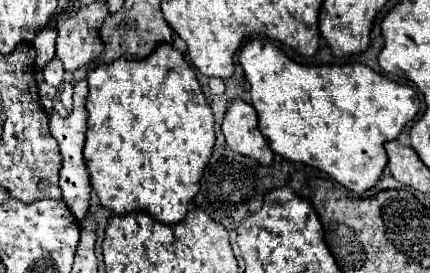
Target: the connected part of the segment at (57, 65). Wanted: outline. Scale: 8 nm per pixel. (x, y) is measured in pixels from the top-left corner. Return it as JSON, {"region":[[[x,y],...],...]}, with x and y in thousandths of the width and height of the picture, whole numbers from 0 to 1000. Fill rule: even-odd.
{"region":[[[133,216],[114,223],[114,231],[100,245],[100,275],[105,275],[105,297],[109,297],[114,311],[128,311],[128,319],[142,311],[147,289],[151,289],[151,260],[147,260],[142,223],[133,223]]]}

